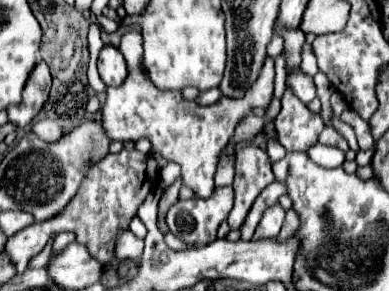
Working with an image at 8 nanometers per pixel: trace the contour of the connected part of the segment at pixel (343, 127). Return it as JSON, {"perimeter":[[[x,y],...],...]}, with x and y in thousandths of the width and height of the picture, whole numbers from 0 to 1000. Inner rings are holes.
{"perimeter":[[[859,399],[853,412],[856,436],[874,454],[895,485],[900,512],[920,522],[923,502],[918,491],[915,464],[905,436],[874,412],[871,402]]]}

